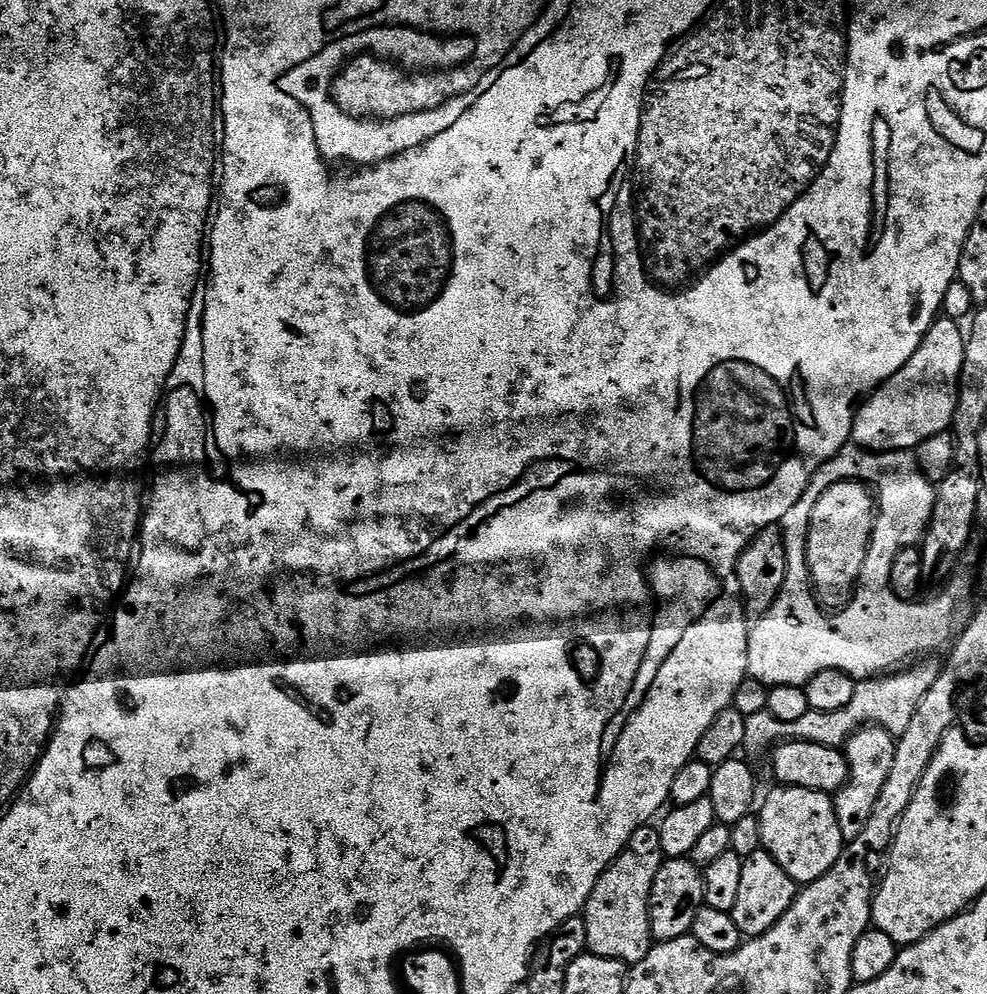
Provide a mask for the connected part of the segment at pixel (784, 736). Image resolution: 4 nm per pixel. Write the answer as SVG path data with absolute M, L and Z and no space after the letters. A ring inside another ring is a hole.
M928 658L923 662L913 663L895 674L885 675L883 678L861 680L854 690L854 698L850 698L849 705L842 710L834 712L809 711L798 718L798 722L778 722L774 714L763 712L762 714L750 714L744 718L746 722L746 738L743 751L749 757L760 756L776 747L785 740L805 740L822 746L840 748L847 745L848 739L861 728L875 726L884 728L891 736L899 737L910 726L914 719L914 710L918 710L918 702L926 698L926 690L934 686L934 682L940 676L941 665L935 664L935 659Z

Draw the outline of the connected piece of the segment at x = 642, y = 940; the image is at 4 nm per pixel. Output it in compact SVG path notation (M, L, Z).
M645 826L637 830L630 838L630 842L621 850L618 859L601 874L582 909L588 939L587 951L591 955L614 958L629 966L642 962L642 958L646 958L646 954L652 949L654 943L648 917L648 903L654 886L654 878L658 878L658 870L664 864L665 859L659 827Z

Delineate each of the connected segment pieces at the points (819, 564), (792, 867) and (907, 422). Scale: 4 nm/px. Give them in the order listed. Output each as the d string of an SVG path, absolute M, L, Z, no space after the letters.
M840 480L820 493L808 523L808 575L814 585L816 603L821 609L840 610L852 601L862 570L868 563L877 511L878 504L873 493L860 480Z
M776 786L773 789L765 800L763 797L758 808L763 851L769 852L797 885L813 884L834 867L844 852L846 841L842 838L842 830L838 830L833 797L827 792L805 788Z
M937 318L918 350L914 350L910 362L856 408L851 439L855 447L869 452L908 452L926 442L926 438L951 429L966 339L965 329L959 327L961 325L953 319Z

